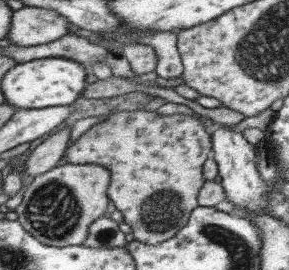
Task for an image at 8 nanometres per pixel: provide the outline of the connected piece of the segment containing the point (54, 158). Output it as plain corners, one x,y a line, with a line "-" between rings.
65,127
36,145
22,163
24,173
34,177
55,167
65,151
68,139
70,139
70,128

